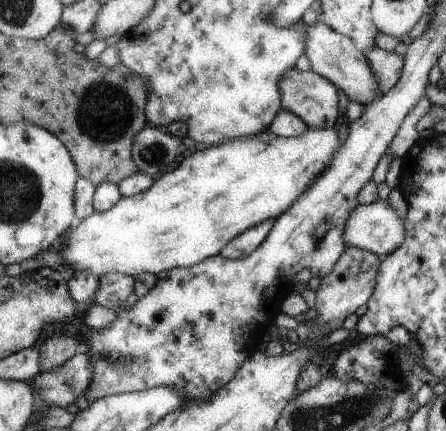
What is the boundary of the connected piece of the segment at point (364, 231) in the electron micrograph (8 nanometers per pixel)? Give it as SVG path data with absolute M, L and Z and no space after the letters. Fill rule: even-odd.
M378 198L370 204L355 206L347 220L345 244L380 258L392 253L405 240L405 222L392 211L387 199Z

